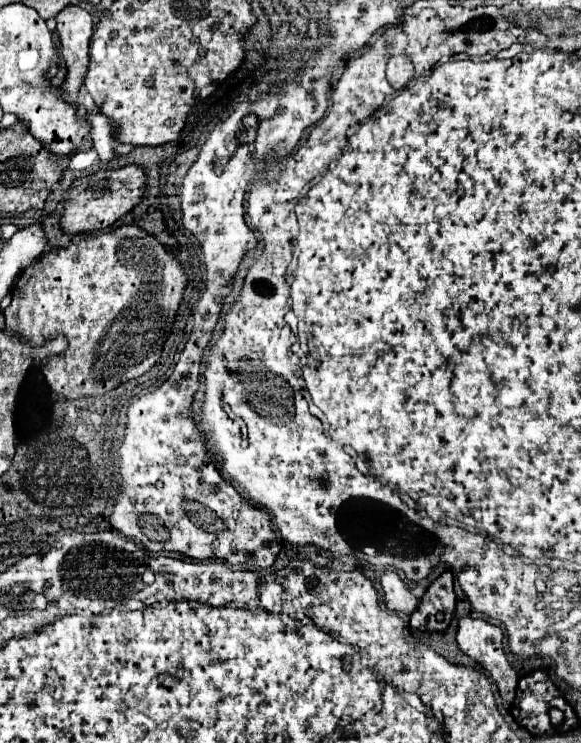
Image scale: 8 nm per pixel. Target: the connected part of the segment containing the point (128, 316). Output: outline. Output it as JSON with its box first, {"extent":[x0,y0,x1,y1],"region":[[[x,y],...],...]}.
{"extent":[3,224,189,400],"region":[[[127,224],[105,234],[93,234],[67,248],[51,248],[41,258],[35,258],[13,288],[13,302],[3,312],[5,328],[21,334],[31,346],[47,342],[57,332],[65,334],[69,340],[67,354],[49,358],[49,364],[43,368],[47,384],[57,396],[69,400],[103,396],[119,384],[143,376],[159,362],[187,282],[189,278],[183,266],[157,238],[135,224]]]}

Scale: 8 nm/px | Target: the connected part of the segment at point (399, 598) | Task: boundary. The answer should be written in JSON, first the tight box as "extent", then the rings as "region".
{"extent":[381,572,419,614],"region":[[[385,572],[381,578],[383,584],[383,596],[385,596],[385,606],[393,612],[403,612],[403,614],[413,614],[413,610],[419,606],[417,598],[411,594],[407,584],[399,578],[395,572]]]}

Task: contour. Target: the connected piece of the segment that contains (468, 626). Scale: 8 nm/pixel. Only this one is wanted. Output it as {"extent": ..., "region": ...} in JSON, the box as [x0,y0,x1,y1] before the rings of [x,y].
{"extent":[457,616,517,706],"region":[[[465,616],[459,620],[459,632],[457,632],[457,644],[461,648],[461,652],[465,652],[467,656],[471,656],[475,662],[481,664],[481,668],[485,672],[489,672],[489,676],[495,680],[499,694],[503,698],[503,702],[507,706],[513,704],[515,700],[515,690],[517,690],[517,672],[513,670],[513,666],[507,662],[507,656],[503,652],[503,632],[499,626],[493,626],[485,620],[473,620],[471,616]]]}

